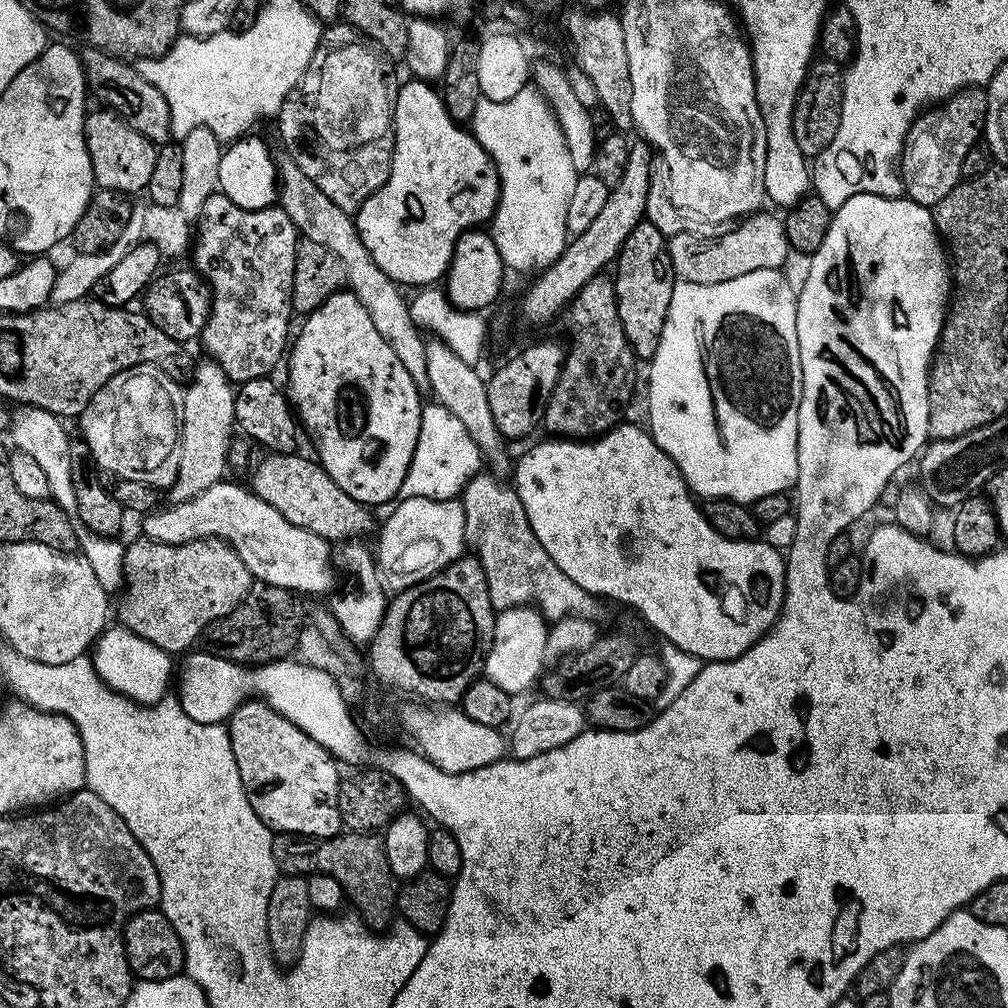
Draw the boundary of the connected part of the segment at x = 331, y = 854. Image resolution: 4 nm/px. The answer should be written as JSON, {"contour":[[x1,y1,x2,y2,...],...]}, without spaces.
{"contour":[[341,831,340,835,321,840,315,845,316,853,312,860,304,852,280,852,278,868,284,874,311,874,315,871,338,878,347,903,353,904,355,915,359,916,369,928,384,930,393,923,396,908,397,885,390,866,386,862,383,839,375,832]]}

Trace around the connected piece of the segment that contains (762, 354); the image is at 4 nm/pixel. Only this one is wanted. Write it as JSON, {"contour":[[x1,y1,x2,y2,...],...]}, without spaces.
{"contour":[[754,270,754,274,742,274,742,278,730,278,730,282,699,284,679,281,670,298,670,314,658,342,658,350,647,365,648,368,648,421,646,427,654,442,678,466,689,489,697,497,717,500,751,502,766,498,766,494,788,492,795,485,798,474,798,406,802,362,798,354,798,326,796,325,796,297,794,284,780,270]]}

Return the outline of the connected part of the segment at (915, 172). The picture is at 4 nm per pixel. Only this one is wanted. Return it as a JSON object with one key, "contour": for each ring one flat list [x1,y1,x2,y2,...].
{"contour":[[961,90,955,96,929,107,910,126,904,149,900,151,898,171,907,199,931,209,962,179,960,171,968,160,968,151,981,139,988,97,980,90]]}

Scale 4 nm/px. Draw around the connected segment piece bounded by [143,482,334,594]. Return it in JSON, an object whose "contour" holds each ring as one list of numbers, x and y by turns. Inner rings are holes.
{"contour":[[221,482,210,486,210,490,202,490,198,498,190,498,181,504,169,503,165,506,157,507,143,517,143,535,154,542,163,544,185,544,191,540,224,540,246,562,246,570,261,585,269,584,285,588,288,592,305,594,304,592,324,592,332,584,332,564,334,560,334,548,329,541,324,540,318,534,310,530,302,530,302,526,294,526,270,506,270,502,262,502,256,493,244,488,240,484,228,484]]}

